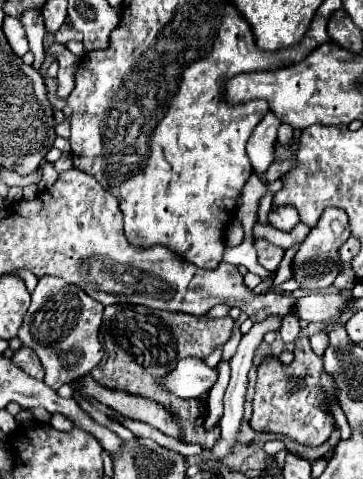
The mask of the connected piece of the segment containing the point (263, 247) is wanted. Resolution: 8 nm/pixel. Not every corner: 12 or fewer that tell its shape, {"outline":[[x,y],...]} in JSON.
{"outline":[[256,239],[258,261],[266,271],[278,269],[284,249]]}

